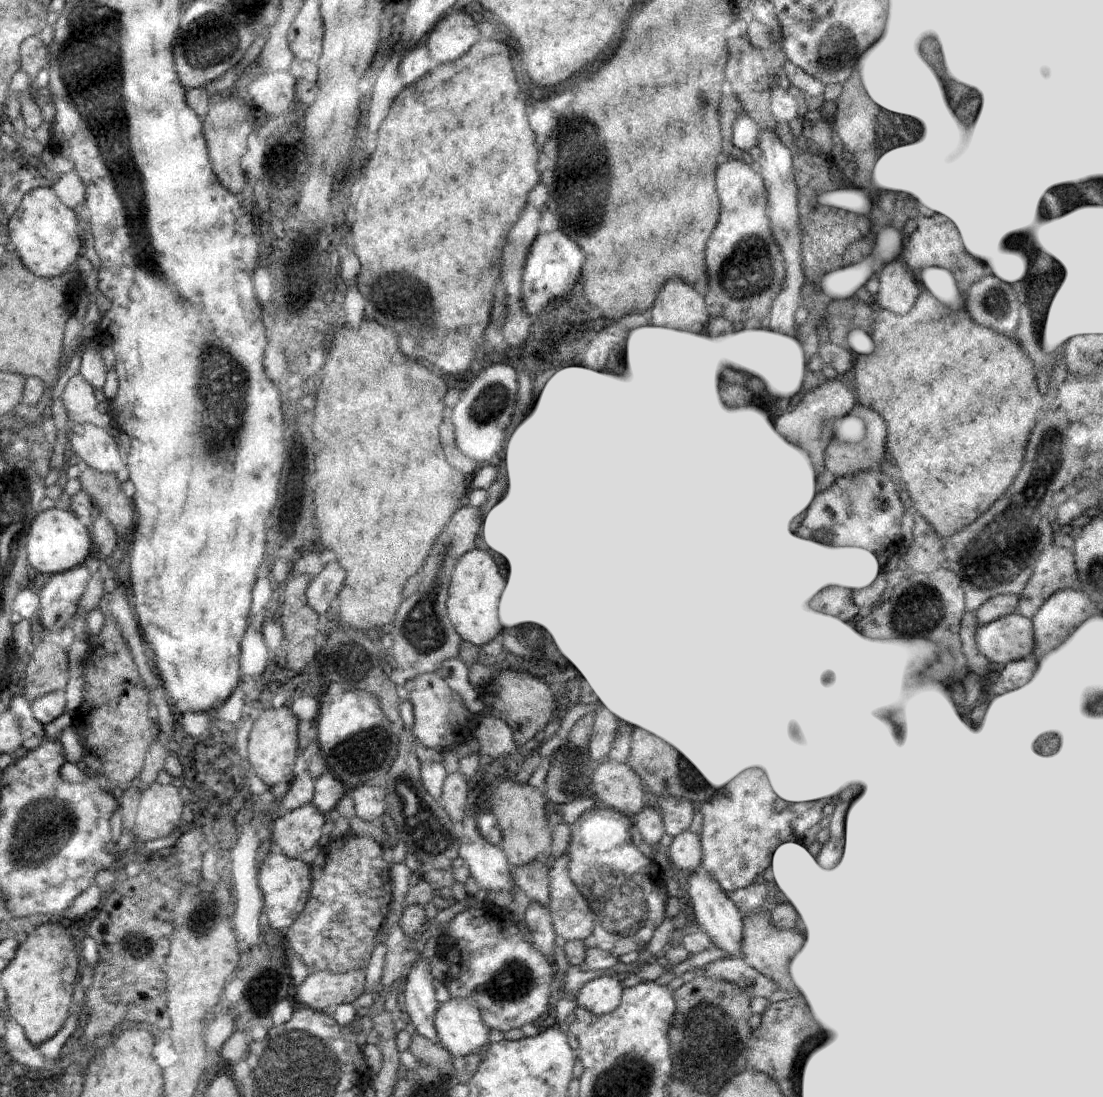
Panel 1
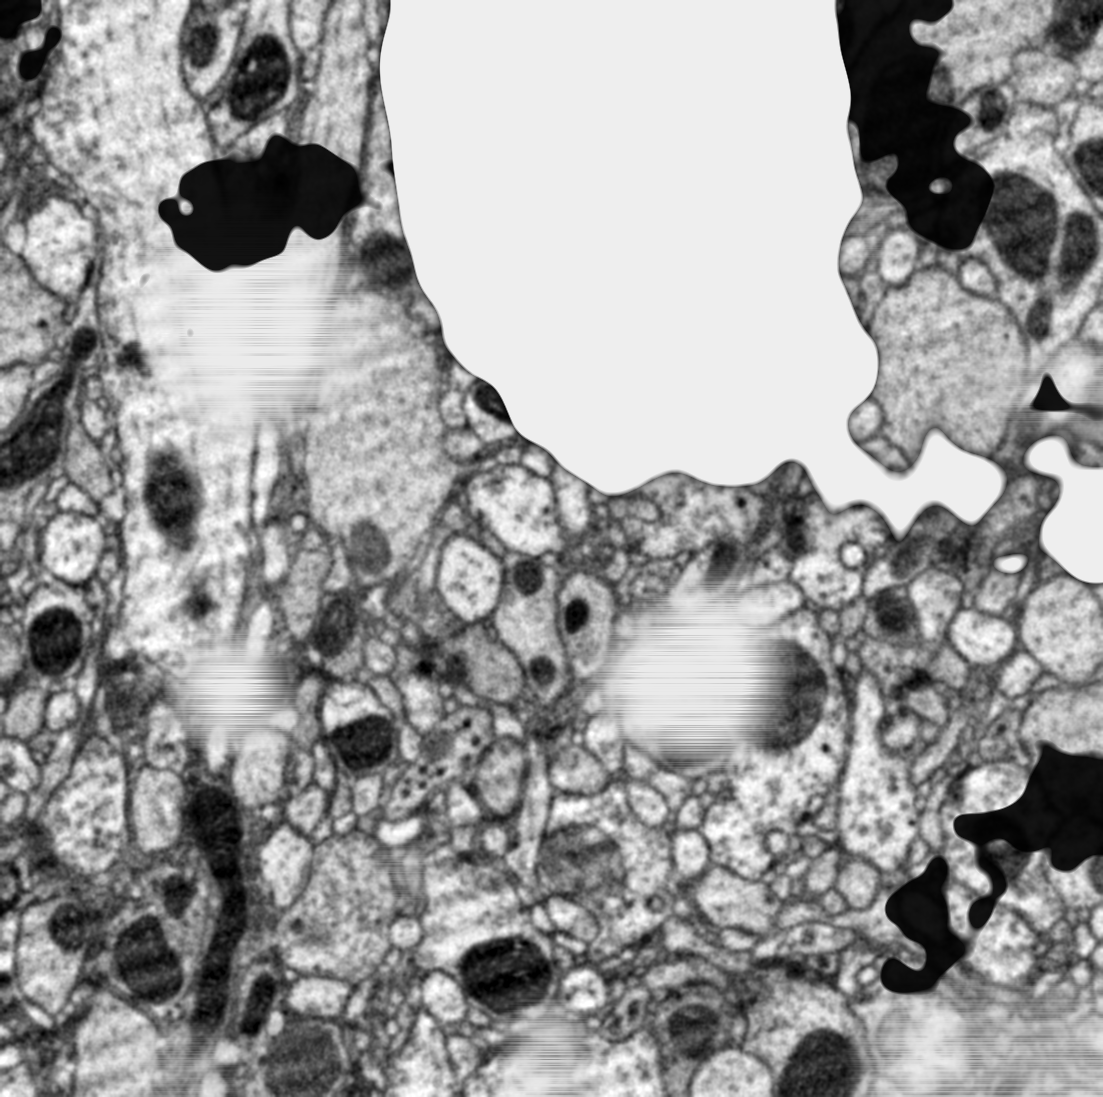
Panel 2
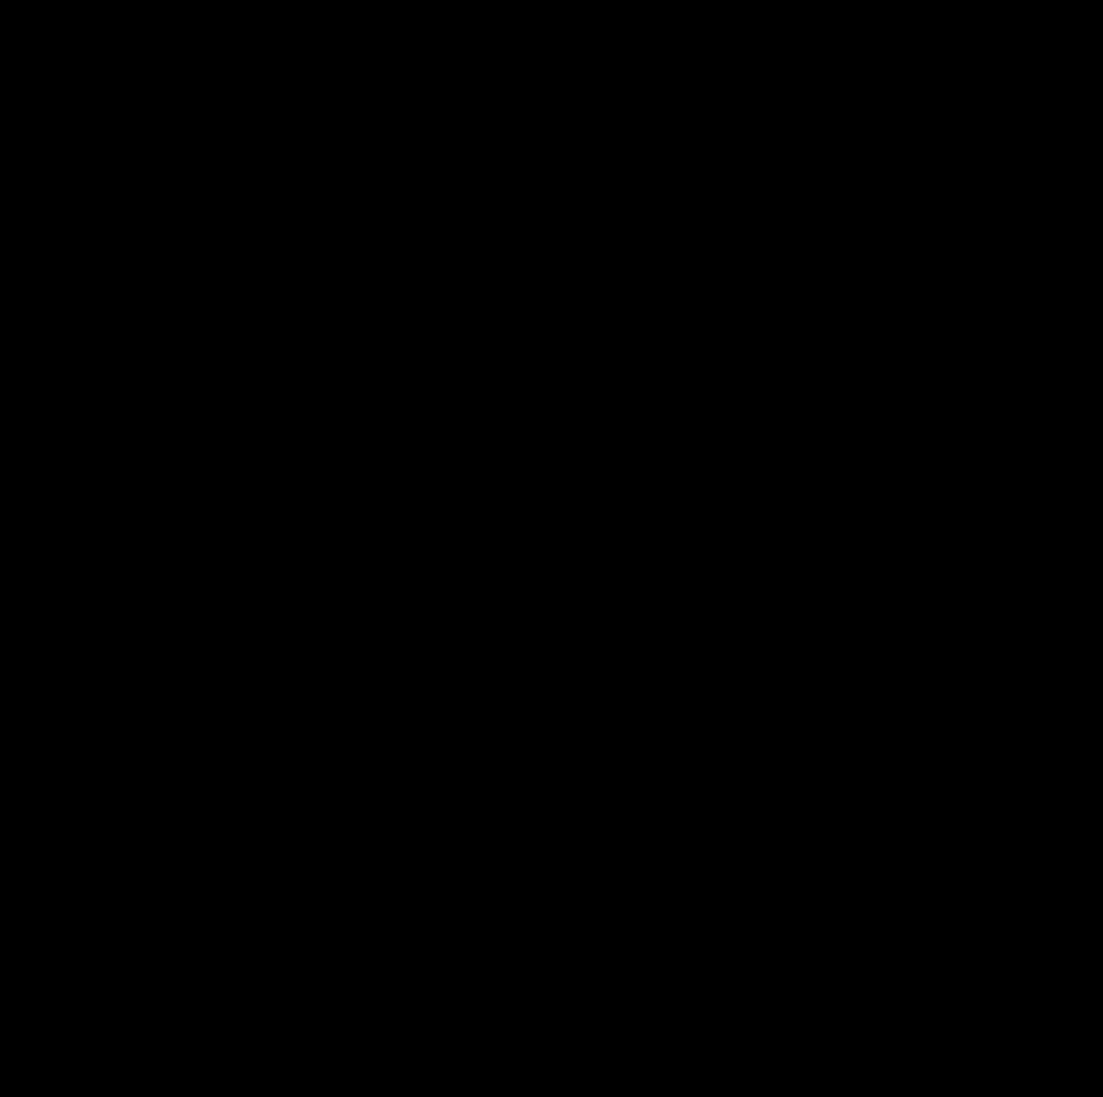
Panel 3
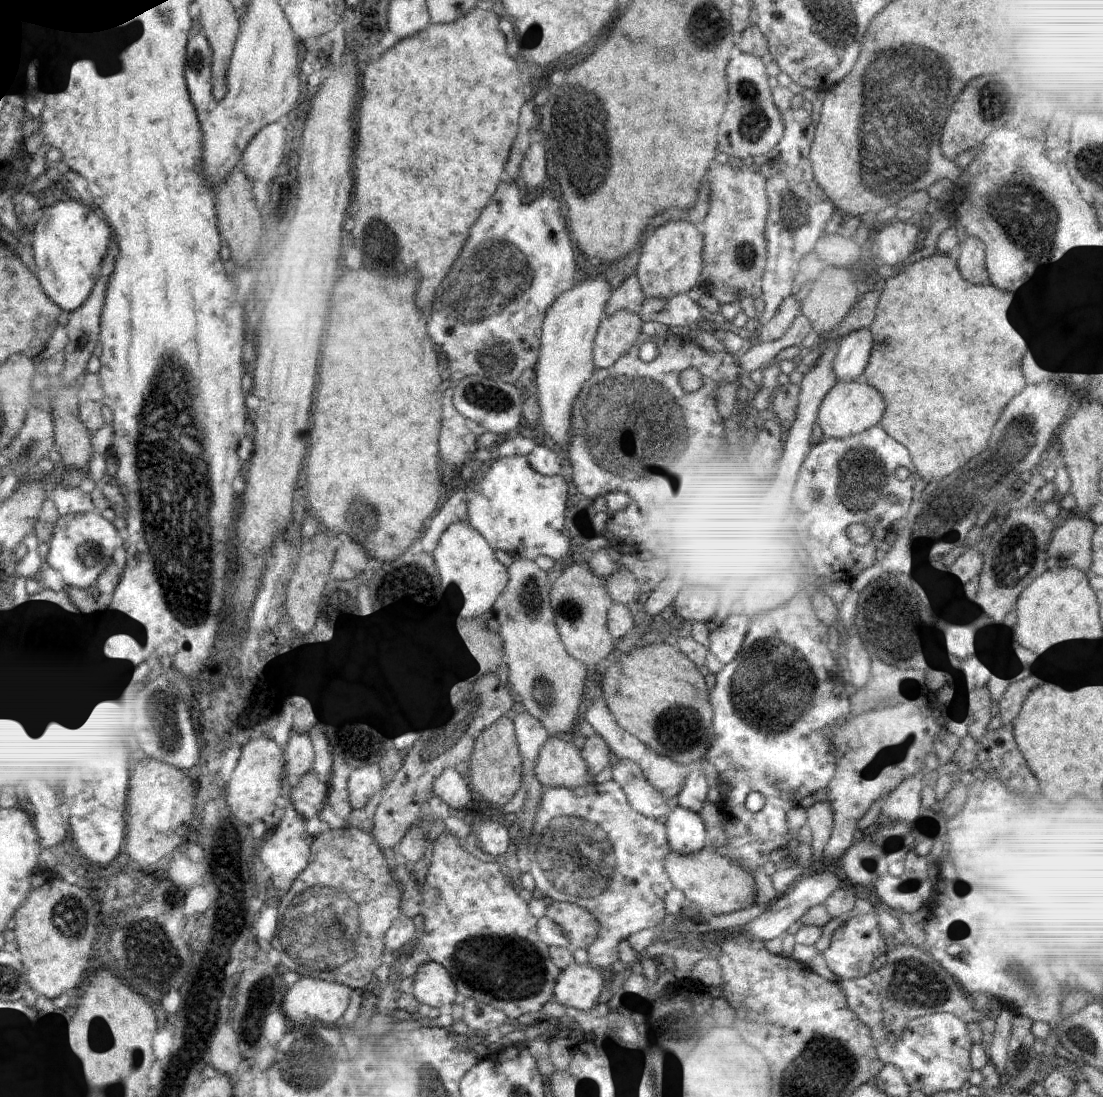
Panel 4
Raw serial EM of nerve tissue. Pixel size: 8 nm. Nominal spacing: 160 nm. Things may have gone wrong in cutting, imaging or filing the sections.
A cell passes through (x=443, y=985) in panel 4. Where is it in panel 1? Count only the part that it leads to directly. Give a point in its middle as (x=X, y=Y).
(x=461, y=1030)

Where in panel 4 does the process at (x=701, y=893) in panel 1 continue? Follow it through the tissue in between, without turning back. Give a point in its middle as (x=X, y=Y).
(x=687, y=834)

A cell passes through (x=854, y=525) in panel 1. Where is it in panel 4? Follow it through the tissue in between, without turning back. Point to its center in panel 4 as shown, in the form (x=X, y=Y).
(x=852, y=480)

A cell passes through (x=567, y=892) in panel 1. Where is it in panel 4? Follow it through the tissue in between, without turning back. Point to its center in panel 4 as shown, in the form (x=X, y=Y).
(x=582, y=929)

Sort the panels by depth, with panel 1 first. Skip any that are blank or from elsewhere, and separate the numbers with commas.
1, 2, 4

